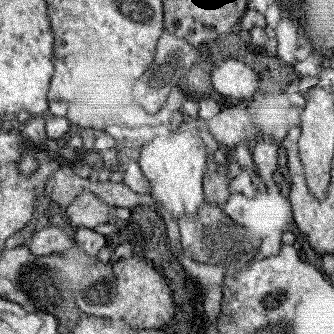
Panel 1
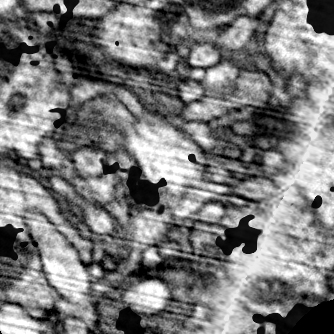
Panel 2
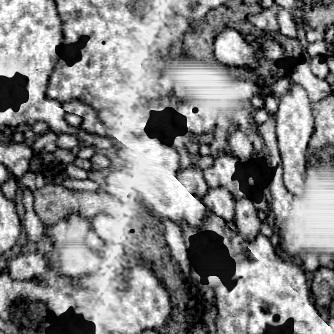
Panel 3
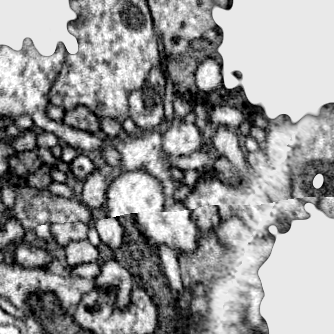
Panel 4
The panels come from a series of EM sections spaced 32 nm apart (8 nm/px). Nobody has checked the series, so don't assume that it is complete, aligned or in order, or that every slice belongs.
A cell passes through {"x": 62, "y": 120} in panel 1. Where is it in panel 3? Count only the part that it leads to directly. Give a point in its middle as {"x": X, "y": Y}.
{"x": 65, "y": 142}

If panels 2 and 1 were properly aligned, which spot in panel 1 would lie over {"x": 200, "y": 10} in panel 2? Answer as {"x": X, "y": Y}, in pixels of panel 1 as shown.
{"x": 67, "y": 281}

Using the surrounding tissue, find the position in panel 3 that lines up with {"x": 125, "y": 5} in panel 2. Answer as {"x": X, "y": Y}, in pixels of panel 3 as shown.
{"x": 131, "y": 329}

